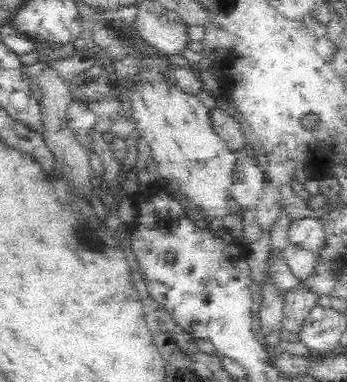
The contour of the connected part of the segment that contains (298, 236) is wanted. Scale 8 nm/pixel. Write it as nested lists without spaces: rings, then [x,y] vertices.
[[[316,213],[301,220],[291,220],[287,237],[290,244],[301,246],[317,254],[324,242],[323,226]]]

